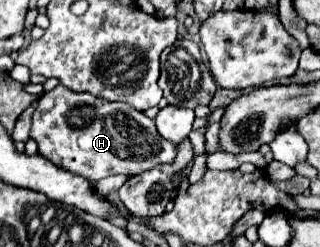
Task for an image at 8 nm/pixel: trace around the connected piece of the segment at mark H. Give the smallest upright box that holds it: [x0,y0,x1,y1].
[31,86,177,182]

